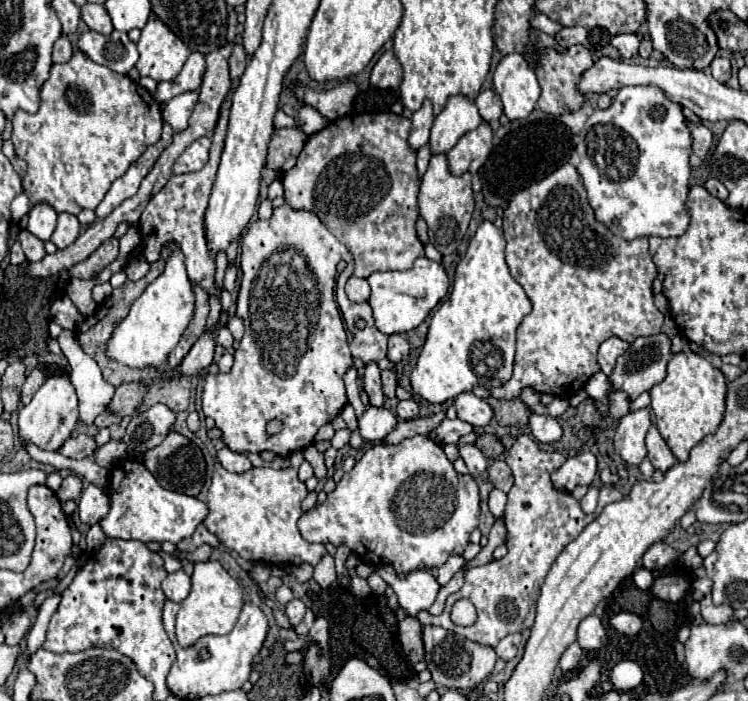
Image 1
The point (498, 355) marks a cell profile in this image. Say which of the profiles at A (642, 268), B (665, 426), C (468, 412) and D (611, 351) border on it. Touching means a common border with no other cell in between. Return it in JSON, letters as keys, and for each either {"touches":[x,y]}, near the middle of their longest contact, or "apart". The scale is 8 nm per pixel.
{"A":{"touches":[522,318]},"B":"apart","C":{"touches":[461,393]},"D":"apart"}

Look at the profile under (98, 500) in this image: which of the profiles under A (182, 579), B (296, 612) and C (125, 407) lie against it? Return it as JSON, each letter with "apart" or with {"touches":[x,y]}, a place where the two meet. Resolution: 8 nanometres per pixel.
{"A":"apart","B":"apart","C":"apart"}

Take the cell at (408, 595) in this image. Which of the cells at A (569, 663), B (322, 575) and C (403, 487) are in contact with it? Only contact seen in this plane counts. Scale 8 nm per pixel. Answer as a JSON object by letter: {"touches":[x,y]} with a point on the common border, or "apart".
{"A":"apart","B":"apart","C":{"touches":[405,573]}}

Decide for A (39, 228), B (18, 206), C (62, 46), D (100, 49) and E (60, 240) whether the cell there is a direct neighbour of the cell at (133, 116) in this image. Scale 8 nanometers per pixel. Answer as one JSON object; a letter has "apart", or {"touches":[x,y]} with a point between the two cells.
{"A":{"touches":[48,203]},"B":{"touches":[28,197]},"C":{"touches":[65,61]},"D":{"touches":[101,64]},"E":{"touches":[68,213]}}

